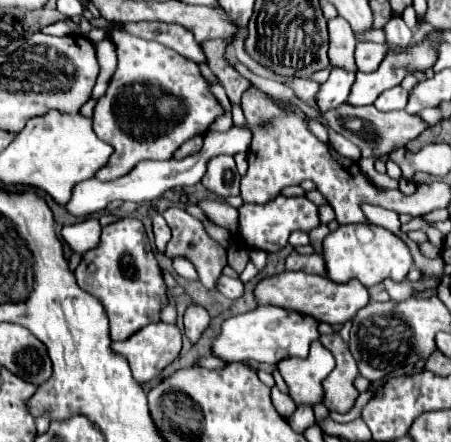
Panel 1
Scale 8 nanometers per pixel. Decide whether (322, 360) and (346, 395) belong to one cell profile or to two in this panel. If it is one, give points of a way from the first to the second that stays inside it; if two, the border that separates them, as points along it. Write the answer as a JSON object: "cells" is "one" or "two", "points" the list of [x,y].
{"cells":"two","points":[[320,340],[322,345],[329,349],[336,358],[336,367],[334,367],[334,370],[323,382],[325,391],[323,404]]}

